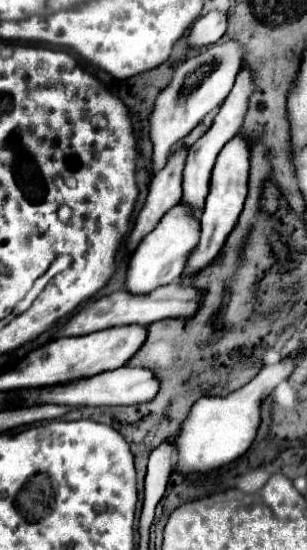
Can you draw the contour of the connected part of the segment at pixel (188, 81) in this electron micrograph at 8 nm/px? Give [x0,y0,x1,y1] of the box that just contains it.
[146,41,244,187]

